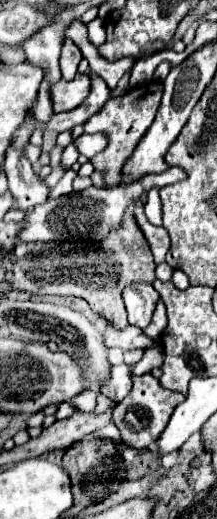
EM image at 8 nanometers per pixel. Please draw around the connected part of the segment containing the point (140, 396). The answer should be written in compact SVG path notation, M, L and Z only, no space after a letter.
M143 374L139 378L133 376L131 392L113 410L113 422L121 432L121 442L137 450L145 450L151 442L155 442L155 438L159 438L163 426L167 426L167 418L171 418L171 410L175 410L175 406L179 406L183 398L185 396L179 392L165 390L151 374Z

